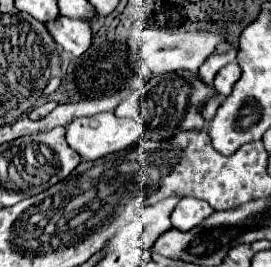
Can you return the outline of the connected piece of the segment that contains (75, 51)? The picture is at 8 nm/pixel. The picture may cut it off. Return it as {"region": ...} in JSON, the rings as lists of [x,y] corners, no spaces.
{"region":[[[58,17],[58,21],[52,21],[46,25],[54,41],[74,57],[80,57],[86,49],[92,45],[92,29],[90,21],[80,21],[80,19],[66,19]]]}

